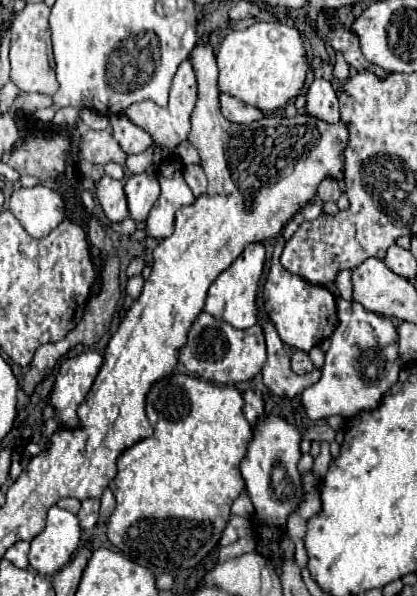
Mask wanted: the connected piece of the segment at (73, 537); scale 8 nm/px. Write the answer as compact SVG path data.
M50 507L46 529L32 539L28 561L40 575L58 573L80 545L80 525L70 511Z

